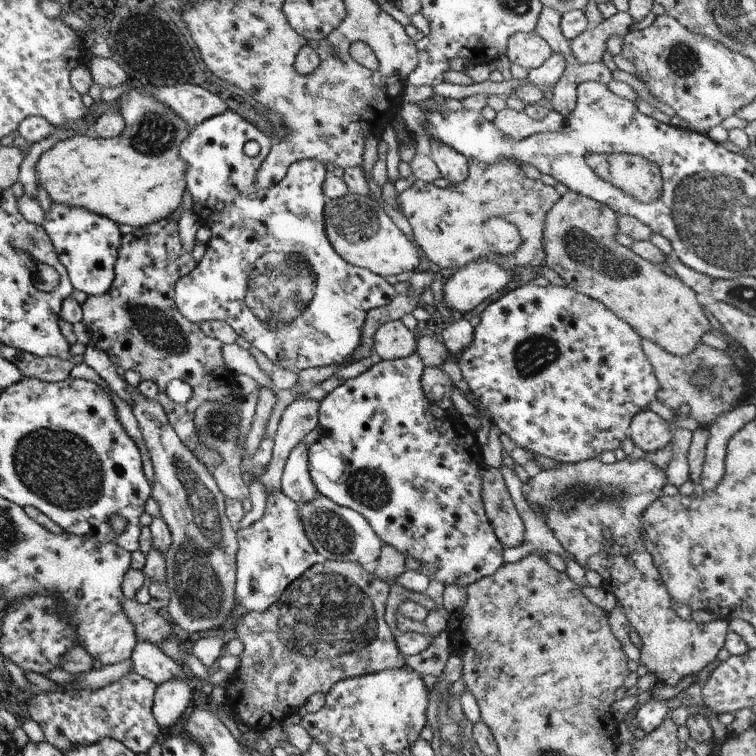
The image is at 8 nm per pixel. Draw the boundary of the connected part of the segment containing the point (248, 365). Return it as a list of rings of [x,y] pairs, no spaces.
[[[235,343],[225,344],[221,347],[221,356],[225,368],[231,372],[232,376],[245,374],[249,378],[253,378],[259,386],[265,386],[265,388],[273,390],[273,394],[276,396],[277,390],[275,390],[271,380],[261,372],[247,350],[240,348]]]

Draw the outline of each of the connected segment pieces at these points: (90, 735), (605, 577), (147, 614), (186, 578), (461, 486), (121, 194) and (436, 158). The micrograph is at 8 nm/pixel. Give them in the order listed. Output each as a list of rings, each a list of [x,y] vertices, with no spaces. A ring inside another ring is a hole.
[[[133,670],[107,686],[88,692],[75,693],[71,688],[62,692],[37,692],[27,701],[27,712],[29,718],[41,728],[43,741],[62,753],[75,746],[87,746],[109,737],[119,741],[137,755],[139,752],[147,752],[160,731],[151,714],[155,689],[156,684]]]
[[[626,457],[612,464],[603,464],[597,459],[583,460],[573,464],[560,463],[557,468],[534,471],[527,484],[523,485],[524,499],[529,504],[535,504],[543,516],[543,522],[553,533],[557,542],[567,554],[571,554],[579,566],[593,570],[601,576],[600,587],[613,594],[616,603],[623,609],[625,618],[632,630],[641,639],[639,648],[639,663],[647,668],[658,680],[658,685],[675,686],[687,675],[695,675],[707,664],[715,660],[717,652],[724,647],[724,636],[728,631],[728,621],[725,619],[711,620],[709,624],[700,625],[691,620],[681,620],[671,608],[671,598],[661,582],[660,574],[654,567],[649,552],[641,542],[641,515],[656,498],[659,498],[661,488],[667,483],[664,470],[651,466],[645,458]]]
[[[123,598],[121,612],[133,626],[135,642],[149,642],[157,646],[172,635],[167,622],[147,603],[141,604],[134,599]]]
[[[127,388],[131,398],[131,410],[137,426],[143,437],[144,444],[149,454],[151,466],[153,466],[153,482],[151,482],[150,497],[157,502],[159,514],[170,532],[171,544],[165,554],[166,582],[170,594],[168,613],[171,620],[190,636],[205,632],[213,628],[222,628],[226,618],[232,612],[235,603],[235,555],[238,542],[236,531],[227,520],[224,513],[224,499],[222,492],[217,488],[216,482],[211,476],[210,470],[205,468],[190,450],[181,444],[181,440],[175,434],[169,424],[163,409],[155,399],[143,398],[134,388]]]
[[[416,352],[407,358],[380,360],[358,376],[344,380],[343,384],[328,392],[319,401],[318,408],[318,426],[325,430],[307,448],[308,473],[319,495],[325,496],[339,506],[358,512],[383,545],[391,546],[402,554],[403,558],[412,557],[417,560],[420,566],[424,567],[427,578],[429,578],[428,582],[435,581],[440,582],[443,586],[453,585],[467,588],[469,584],[475,584],[479,578],[491,576],[502,565],[503,548],[483,510],[481,476],[477,476],[477,469],[482,467],[482,464],[479,461],[479,446],[473,438],[474,434],[462,421],[458,421],[459,416],[455,413],[450,414],[427,400],[420,384],[423,368],[421,358],[417,356]]]
[[[129,88],[117,100],[117,111],[124,120],[123,130],[117,136],[92,139],[85,135],[74,135],[59,140],[39,156],[34,176],[36,184],[47,192],[47,196],[55,204],[83,208],[105,216],[117,225],[128,224],[131,228],[141,228],[177,213],[183,192],[186,191],[187,170],[187,164],[179,158],[179,144],[191,128],[171,108],[167,108],[167,104],[155,100],[151,90]]]
[[[428,136],[430,146],[430,158],[435,163],[441,177],[445,178],[449,185],[463,182],[467,176],[467,160],[455,149],[433,140]]]

